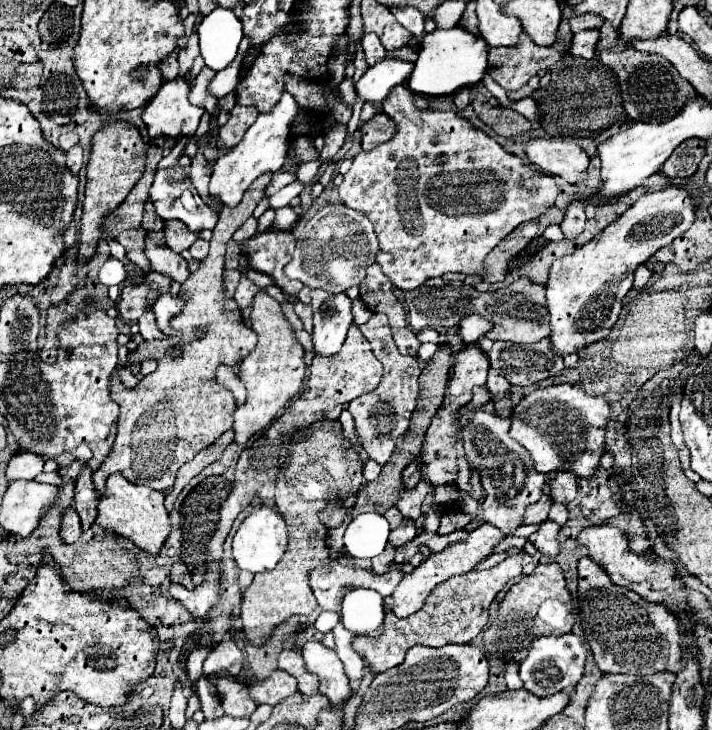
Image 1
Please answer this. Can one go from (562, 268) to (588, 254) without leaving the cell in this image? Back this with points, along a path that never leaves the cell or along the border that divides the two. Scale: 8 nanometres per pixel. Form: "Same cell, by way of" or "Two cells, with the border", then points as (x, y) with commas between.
Same cell, by way of (581, 264)

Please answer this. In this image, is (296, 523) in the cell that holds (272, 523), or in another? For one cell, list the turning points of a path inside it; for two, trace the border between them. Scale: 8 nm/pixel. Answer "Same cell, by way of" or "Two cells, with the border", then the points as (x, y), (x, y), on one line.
Two cells, with the border (255, 574), (274, 569), (287, 550), (287, 524), (283, 515), (279, 513), (278, 507), (274, 506)

